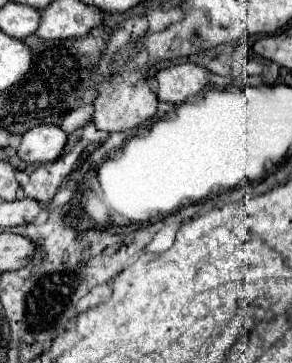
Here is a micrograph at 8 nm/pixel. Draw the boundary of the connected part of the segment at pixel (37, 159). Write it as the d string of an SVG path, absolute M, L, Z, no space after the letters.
M38 125L22 135L18 157L28 165L56 161L66 145L66 135L60 125Z

